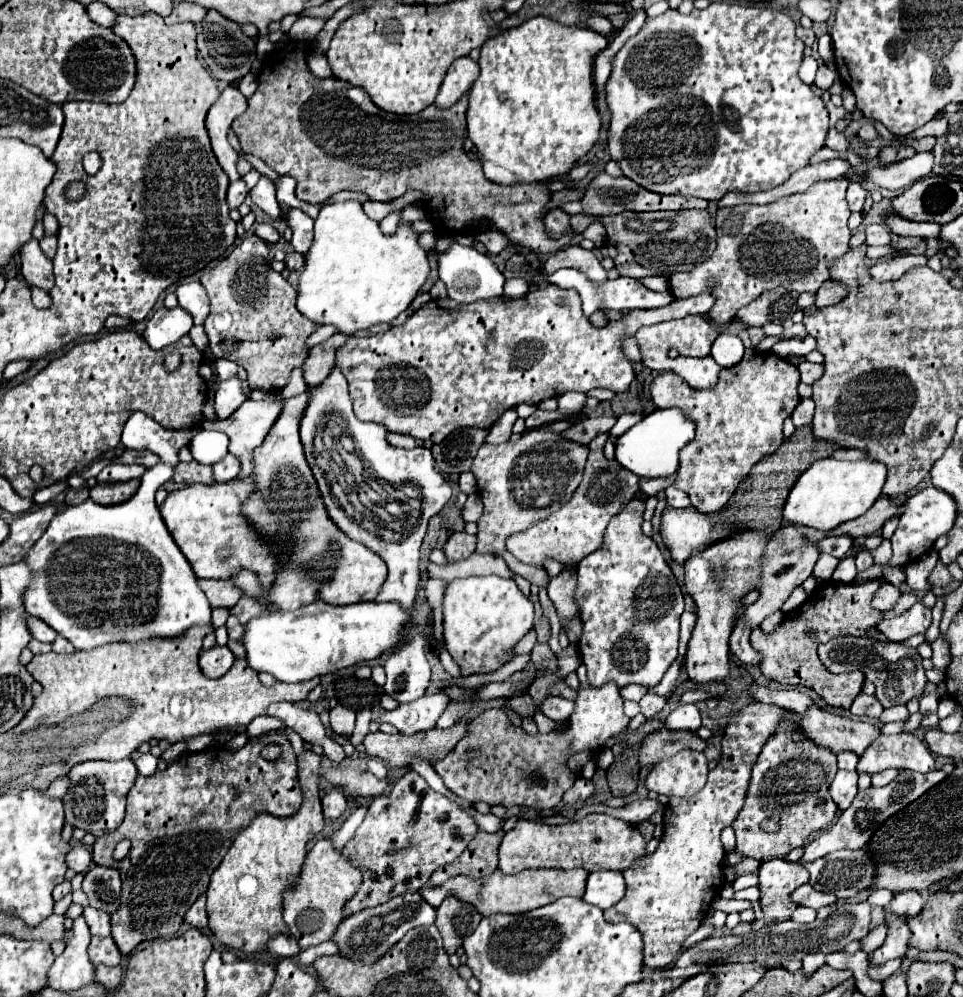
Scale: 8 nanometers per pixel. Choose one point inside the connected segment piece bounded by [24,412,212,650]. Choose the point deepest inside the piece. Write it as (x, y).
(102, 574)

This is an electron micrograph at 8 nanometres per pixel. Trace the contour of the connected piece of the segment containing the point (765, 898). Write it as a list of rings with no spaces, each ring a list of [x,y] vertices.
[[[768,860],[760,866],[760,904],[762,904],[762,918],[756,918],[752,922],[752,930],[760,930],[768,924],[778,924],[786,922],[792,918],[792,912],[796,904],[790,900],[790,894],[802,886],[808,884],[808,872],[806,868],[798,868],[794,862],[784,862],[784,860]]]

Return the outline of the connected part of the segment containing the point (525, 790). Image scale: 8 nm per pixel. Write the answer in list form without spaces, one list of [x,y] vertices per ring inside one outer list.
[[[614,682],[602,684],[600,688],[578,686],[576,692],[578,692],[578,696],[574,700],[574,712],[568,720],[570,728],[554,730],[550,734],[530,736],[530,734],[522,732],[522,728],[512,730],[508,724],[508,716],[504,714],[502,708],[490,708],[468,724],[464,738],[454,746],[454,750],[450,750],[446,754],[444,760],[438,760],[434,764],[434,770],[440,774],[444,784],[454,794],[458,794],[460,798],[464,798],[468,802],[482,800],[490,806],[500,804],[504,808],[526,806],[526,808],[534,808],[538,812],[556,808],[562,800],[562,794],[574,784],[574,780],[580,776],[582,766],[592,758],[592,754],[596,750],[600,750],[608,738],[624,732],[630,722],[630,718],[622,712],[622,698],[620,698],[619,688]]]

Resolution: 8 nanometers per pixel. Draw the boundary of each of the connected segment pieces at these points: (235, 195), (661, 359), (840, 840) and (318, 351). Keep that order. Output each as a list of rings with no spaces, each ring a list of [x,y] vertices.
[[[244,180],[230,182],[230,186],[228,186],[228,196],[226,196],[230,208],[238,208],[238,206],[244,202],[246,196],[248,196],[248,190],[246,190],[246,186],[244,186]]]
[[[688,316],[682,320],[662,322],[662,324],[654,324],[654,326],[642,326],[636,332],[636,340],[638,340],[638,348],[642,352],[642,362],[646,364],[646,368],[660,372],[660,366],[662,368],[666,366],[670,348],[676,348],[682,356],[704,358],[710,354],[710,346],[718,334],[720,334],[720,326],[712,324],[712,320],[708,320],[708,316]]]
[[[902,770],[894,782],[890,782],[884,788],[874,788],[870,786],[864,792],[858,792],[852,806],[848,810],[844,810],[838,818],[838,822],[828,828],[822,830],[818,836],[814,836],[806,846],[804,846],[804,856],[798,860],[800,866],[818,860],[830,852],[842,850],[842,848],[864,848],[868,844],[868,840],[874,836],[876,828],[880,828],[880,824],[884,824],[884,820],[888,820],[890,816],[894,816],[896,812],[900,812],[904,806],[908,806],[910,802],[914,802],[916,798],[920,798],[924,792],[928,792],[932,786],[936,786],[938,782],[942,782],[946,778],[946,774],[942,770],[932,770],[928,774],[920,774],[920,772],[912,772],[912,770]]]
[[[334,334],[326,342],[312,348],[308,360],[302,366],[304,368],[304,380],[308,386],[314,388],[316,384],[324,382],[324,378],[328,378],[328,372],[332,372],[332,368],[334,368],[334,354],[340,346],[344,346],[346,340],[348,340],[348,336]]]

